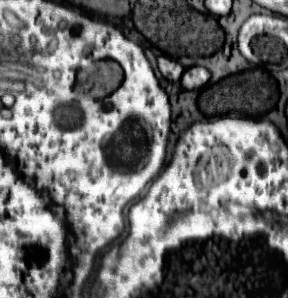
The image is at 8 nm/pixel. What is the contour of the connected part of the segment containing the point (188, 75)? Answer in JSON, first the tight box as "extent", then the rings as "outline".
{"extent":[180,66,210,90],"outline":[[[192,66],[192,68],[184,70],[180,84],[182,84],[184,90],[200,90],[208,84],[208,80],[210,80],[210,72],[206,68]]]}

